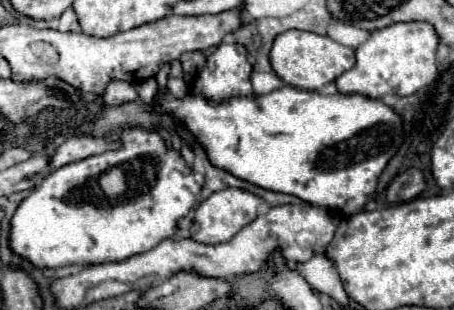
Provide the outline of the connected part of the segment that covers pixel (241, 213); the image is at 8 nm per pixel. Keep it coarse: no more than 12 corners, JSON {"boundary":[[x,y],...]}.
{"boundary":[[225,188],[193,212],[193,240],[229,242],[261,198]]}

